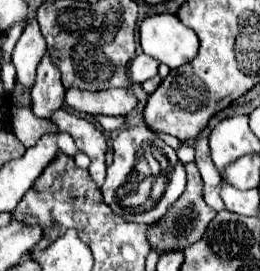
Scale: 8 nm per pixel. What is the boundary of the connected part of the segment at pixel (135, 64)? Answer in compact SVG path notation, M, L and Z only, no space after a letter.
M136 55L130 63L130 81L132 83L144 83L146 79L154 77L158 73L158 61L154 61L154 57L148 55Z

